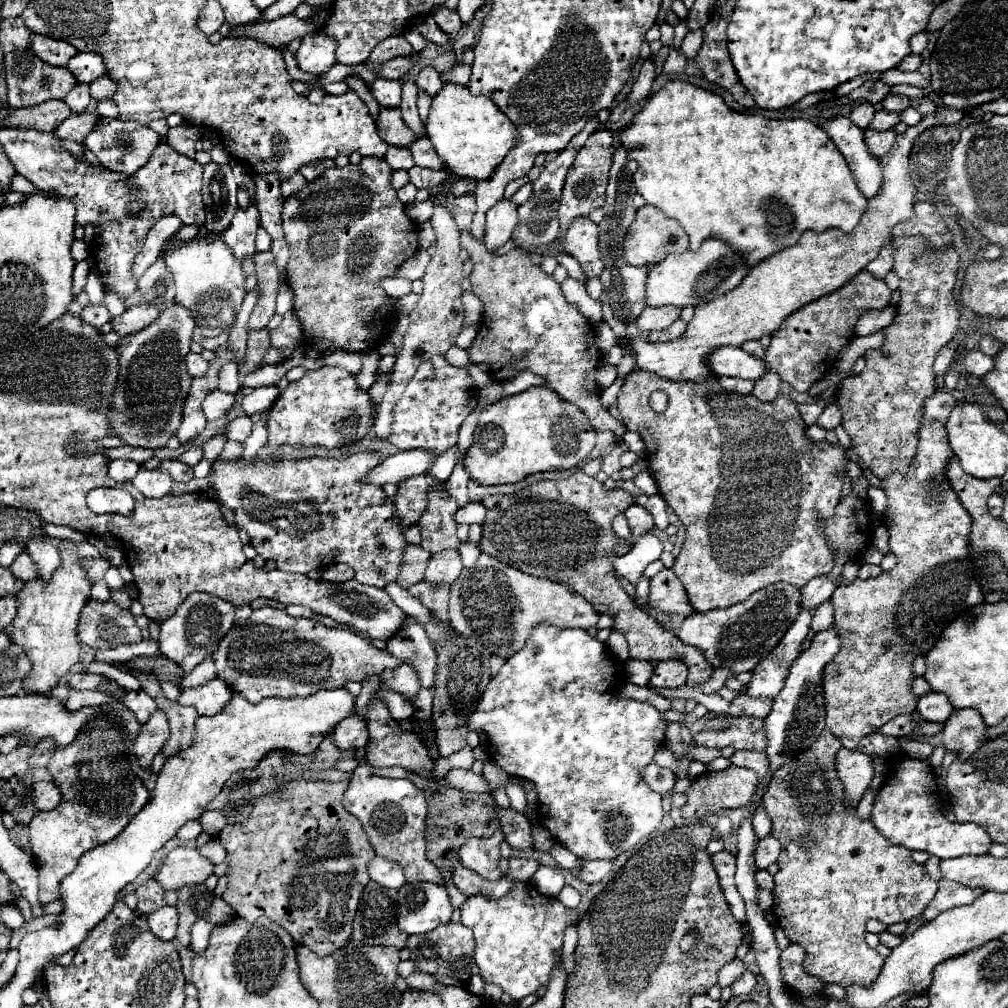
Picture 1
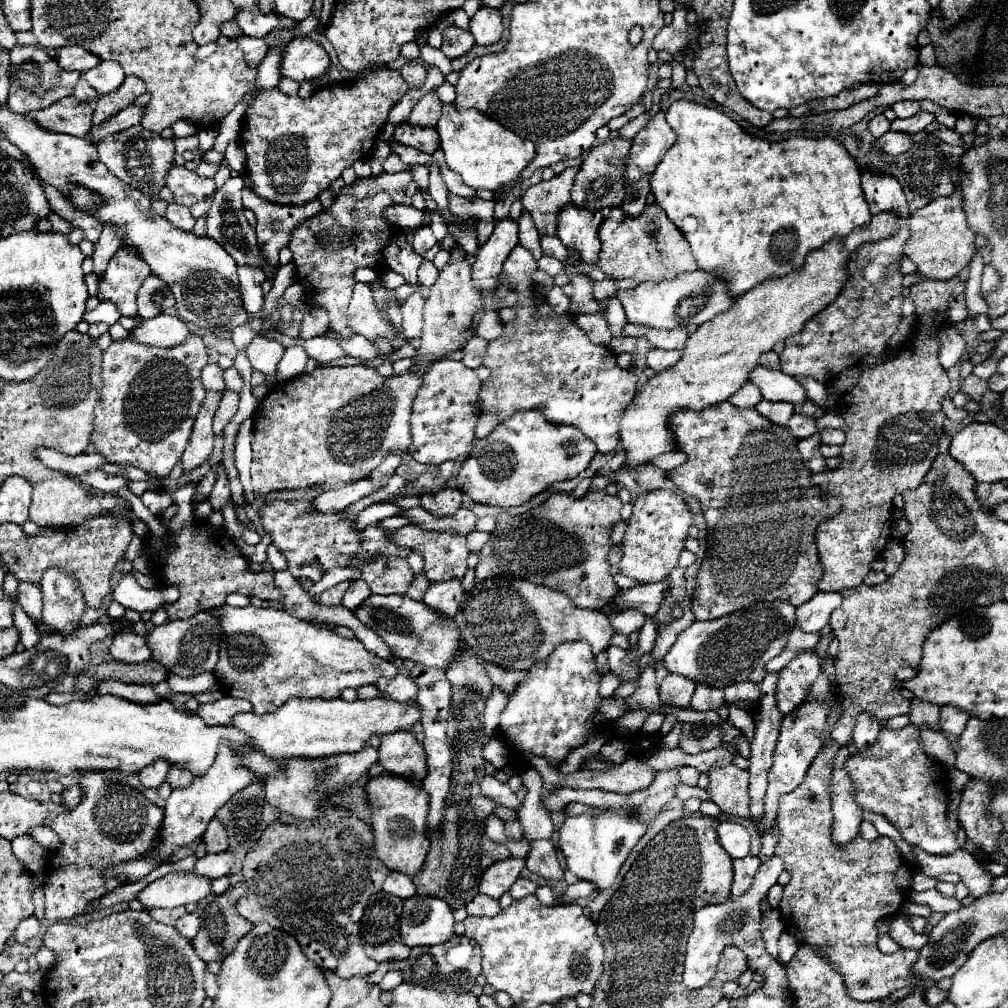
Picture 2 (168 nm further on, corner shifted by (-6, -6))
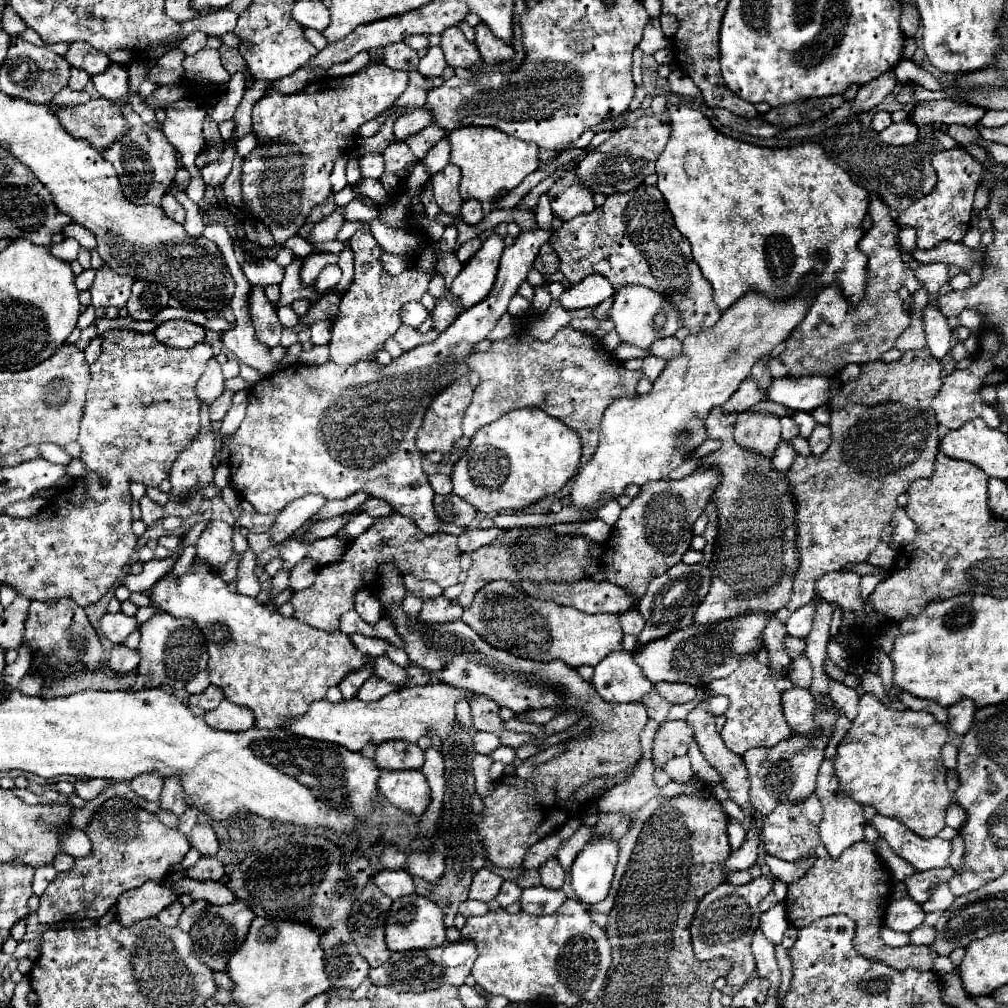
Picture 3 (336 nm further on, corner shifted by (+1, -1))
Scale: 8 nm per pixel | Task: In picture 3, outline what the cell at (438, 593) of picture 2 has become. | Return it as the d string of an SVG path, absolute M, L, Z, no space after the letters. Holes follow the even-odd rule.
M445 597L429 599L423 603L419 619L423 619L425 625L437 625L437 623L447 623L447 621L457 621L461 619L461 609L457 605L451 605Z

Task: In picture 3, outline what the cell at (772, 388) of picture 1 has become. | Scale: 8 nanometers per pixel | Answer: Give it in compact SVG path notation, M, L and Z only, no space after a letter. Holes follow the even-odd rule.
M739 413L733 439L739 447L771 459L781 441L779 419L761 413Z

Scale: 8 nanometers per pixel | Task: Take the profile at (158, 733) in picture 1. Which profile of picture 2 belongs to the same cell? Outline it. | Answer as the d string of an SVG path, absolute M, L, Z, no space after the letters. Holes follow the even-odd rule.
M158 758L158 760L154 760L150 766L142 768L138 776L140 776L140 780L142 780L142 784L144 784L146 788L158 788L158 786L166 780L168 768L170 768L170 764L168 764L164 758Z

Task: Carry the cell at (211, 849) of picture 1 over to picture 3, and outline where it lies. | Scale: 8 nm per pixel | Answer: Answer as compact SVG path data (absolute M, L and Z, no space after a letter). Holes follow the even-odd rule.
M201 857L193 867L185 869L185 875L195 881L221 881L225 875L225 867L215 857Z

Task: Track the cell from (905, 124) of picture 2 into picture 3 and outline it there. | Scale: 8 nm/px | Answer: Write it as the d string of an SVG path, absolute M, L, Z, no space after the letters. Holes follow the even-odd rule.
M939 99L939 101L925 101L911 111L909 121L913 123L945 123L945 125L975 125L987 109L957 103L953 99Z

